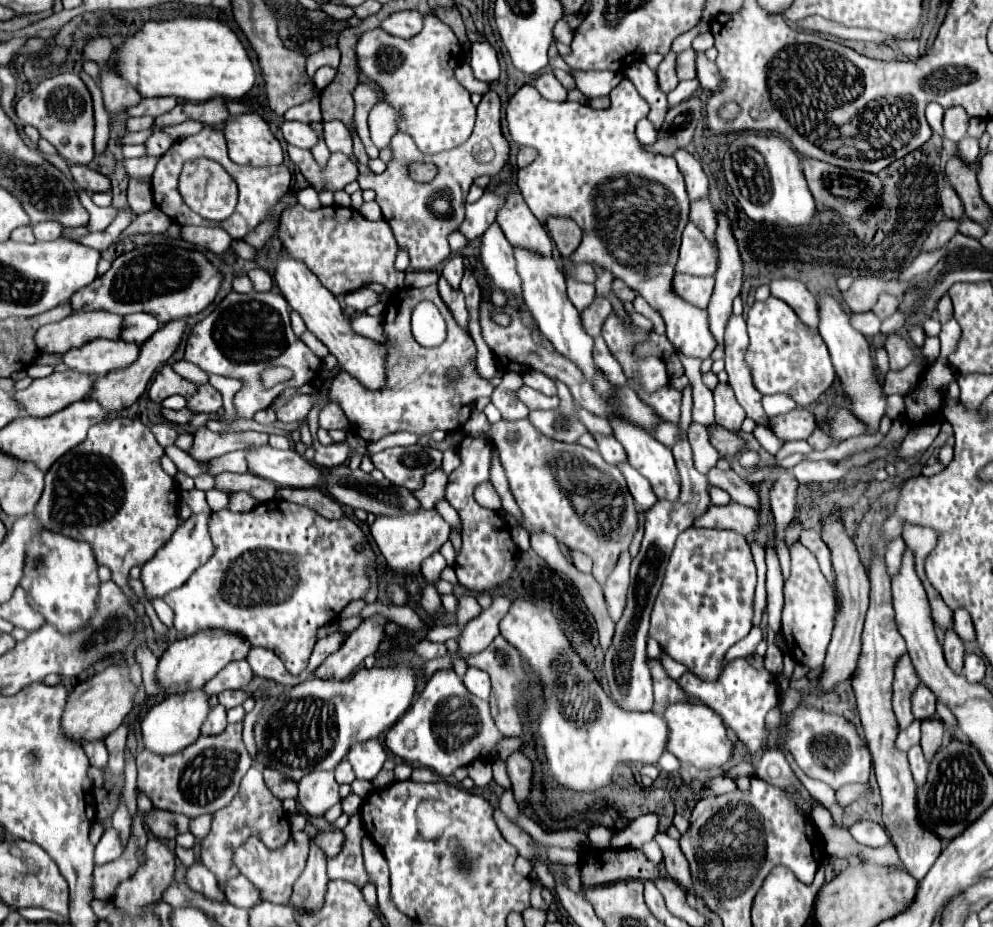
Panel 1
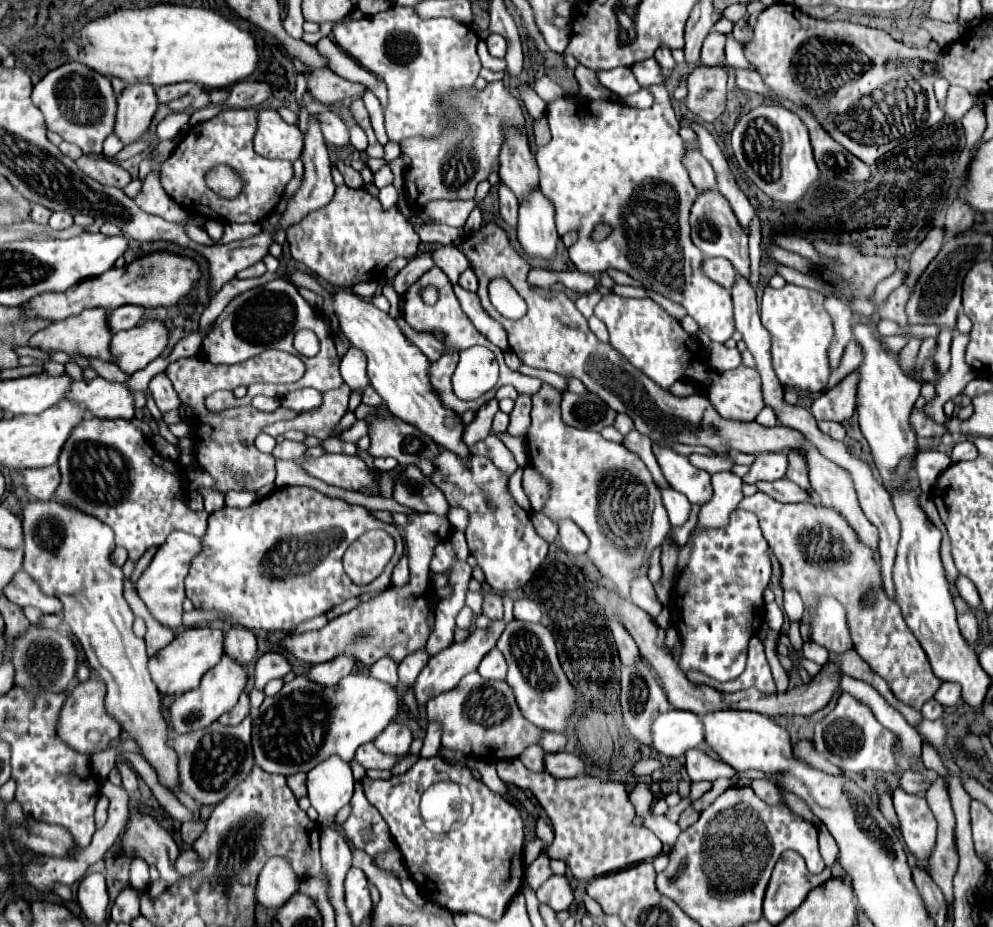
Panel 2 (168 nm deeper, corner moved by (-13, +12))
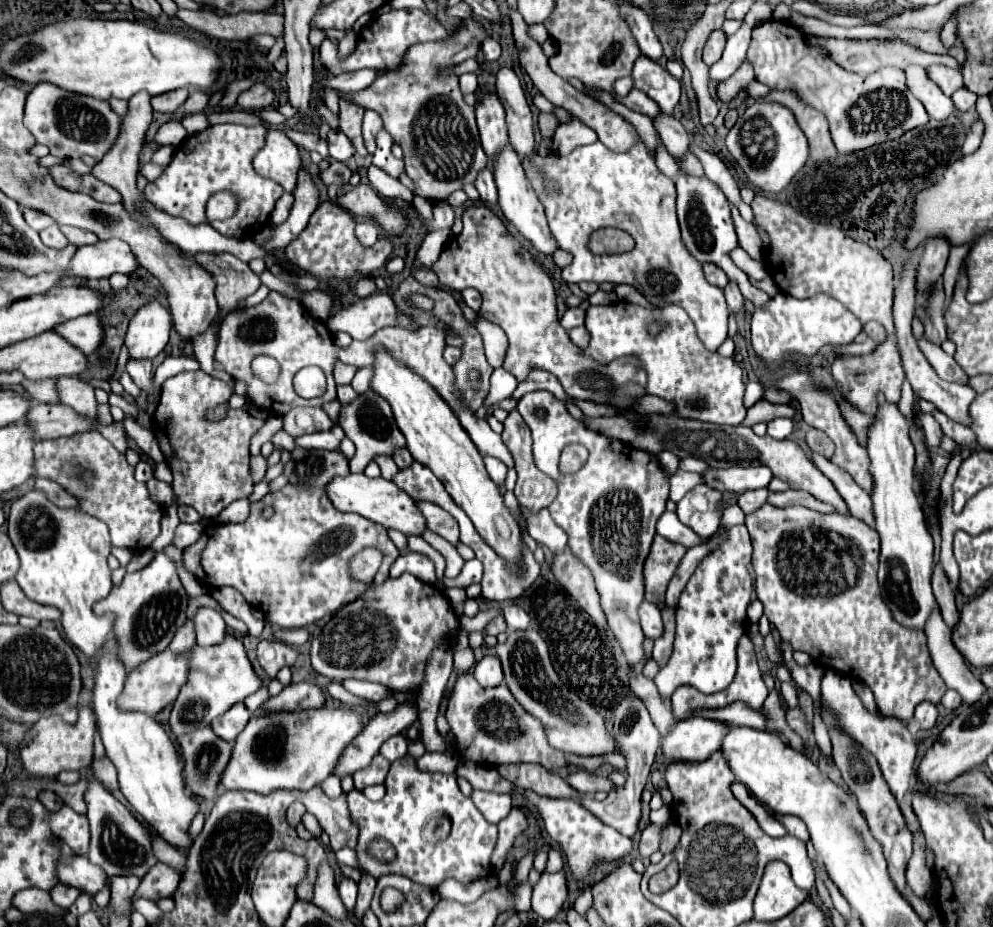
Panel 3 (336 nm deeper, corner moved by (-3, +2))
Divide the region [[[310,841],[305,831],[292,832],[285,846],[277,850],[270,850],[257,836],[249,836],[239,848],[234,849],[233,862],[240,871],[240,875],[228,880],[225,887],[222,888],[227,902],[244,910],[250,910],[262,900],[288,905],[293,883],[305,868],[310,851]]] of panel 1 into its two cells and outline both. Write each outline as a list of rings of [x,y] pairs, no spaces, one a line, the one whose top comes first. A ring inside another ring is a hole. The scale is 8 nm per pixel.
[[[292,832],[287,844],[277,850],[270,850],[257,836],[249,836],[239,848],[234,849],[233,862],[240,875],[261,892],[261,899],[276,904],[288,905],[292,894],[293,883],[296,882],[305,868],[310,851],[310,837],[303,832]]]
[[[243,875],[228,880],[222,891],[227,902],[244,910],[250,910],[262,902],[261,892]]]

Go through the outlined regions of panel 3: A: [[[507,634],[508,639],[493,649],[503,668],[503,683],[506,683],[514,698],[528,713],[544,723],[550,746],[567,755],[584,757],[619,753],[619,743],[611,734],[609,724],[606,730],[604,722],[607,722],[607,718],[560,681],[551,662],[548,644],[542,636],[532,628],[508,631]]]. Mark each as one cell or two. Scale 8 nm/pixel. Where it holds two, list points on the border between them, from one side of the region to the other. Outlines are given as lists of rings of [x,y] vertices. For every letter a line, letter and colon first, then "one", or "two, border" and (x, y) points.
A: one

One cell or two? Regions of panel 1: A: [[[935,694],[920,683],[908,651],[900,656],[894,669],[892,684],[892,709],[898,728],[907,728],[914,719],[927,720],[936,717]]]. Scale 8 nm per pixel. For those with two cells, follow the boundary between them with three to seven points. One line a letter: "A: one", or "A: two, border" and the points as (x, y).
A: two, border (919, 682), (909, 697), (914, 718)

